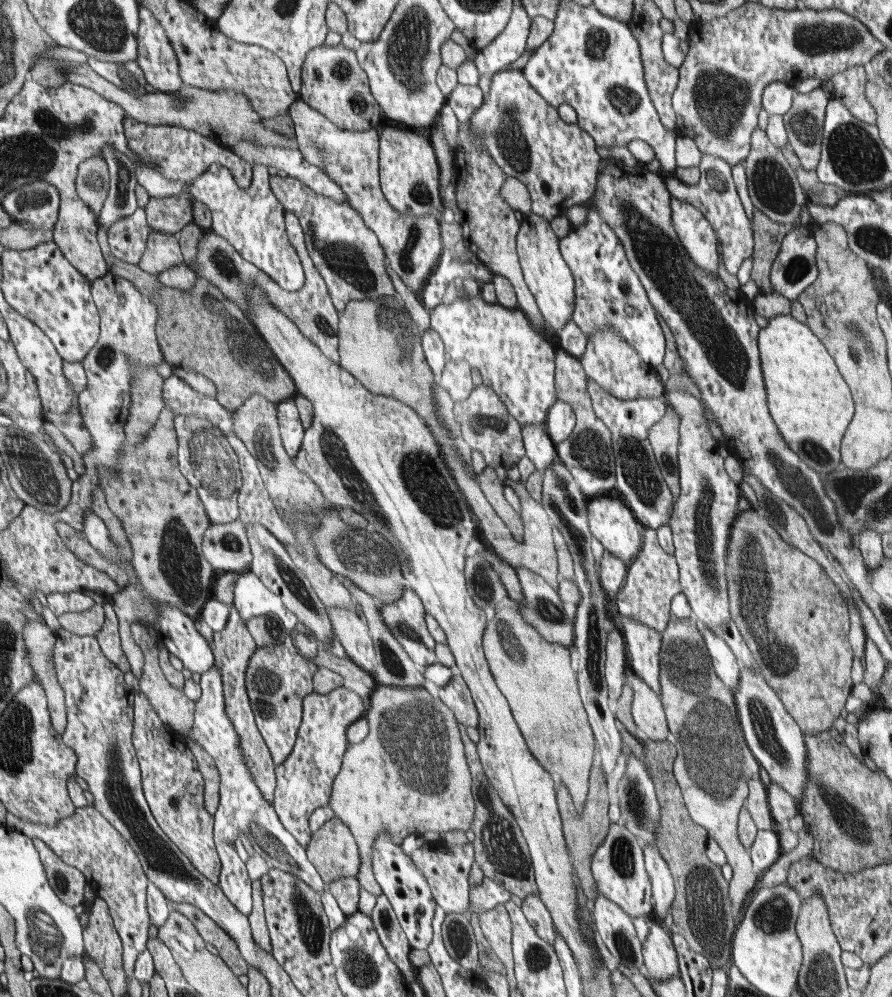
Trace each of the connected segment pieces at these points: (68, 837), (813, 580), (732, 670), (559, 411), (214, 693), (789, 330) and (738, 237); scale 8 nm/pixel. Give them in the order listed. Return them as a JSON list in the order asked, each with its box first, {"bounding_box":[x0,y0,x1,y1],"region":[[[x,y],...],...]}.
[{"bounding_box":[5,805,151,976],"region":[[[92,805],[77,808],[72,816],[59,820],[50,826],[44,823],[33,823],[18,818],[7,812],[5,824],[18,832],[25,833],[31,839],[40,838],[47,844],[65,864],[74,866],[85,874],[90,889],[96,897],[108,902],[109,912],[112,914],[117,933],[124,944],[124,967],[127,976],[132,976],[135,960],[140,953],[147,951],[148,931],[151,918],[148,915],[146,896],[149,884],[139,856],[129,845],[129,842],[101,815]]]},{"bounding_box":[727,508,855,734],"region":[[[753,508],[742,511],[730,528],[727,579],[729,596],[732,598],[732,621],[752,650],[760,674],[781,697],[803,733],[818,734],[830,730],[845,708],[855,685],[852,677],[854,654],[848,640],[849,608],[840,588],[812,557],[788,544],[766,518]]]},{"bounding_box":[703,624,740,691],"region":[[[703,624],[703,631],[705,632],[708,651],[710,651],[710,656],[713,656],[713,664],[718,678],[731,691],[734,691],[739,684],[740,664],[737,657],[720,633],[707,628],[705,624]]]},{"bounding_box":[544,400,577,448],"region":[[[560,400],[550,408],[549,418],[544,424],[551,442],[558,448],[561,448],[565,440],[573,435],[576,425],[577,418],[572,406]]]},{"bounding_box":[182,664,327,896],"region":[[[213,664],[208,672],[201,674],[199,685],[201,697],[196,701],[193,727],[188,734],[182,735],[185,735],[187,742],[192,740],[200,744],[212,756],[219,769],[219,805],[214,813],[216,844],[234,844],[238,834],[242,832],[255,852],[266,860],[270,867],[295,875],[321,896],[327,885],[309,862],[305,848],[286,830],[273,805],[263,799],[263,794],[254,782],[240,746],[240,737],[226,712],[221,672],[216,664]]]},{"bounding_box":[758,314,854,472],"region":[[[791,314],[769,319],[767,326],[762,328],[762,340],[758,340],[758,346],[762,348],[761,371],[766,372],[765,386],[766,394],[770,396],[770,414],[778,424],[778,432],[782,432],[786,444],[812,470],[832,472],[842,465],[841,440],[854,416],[850,390],[842,380],[835,360],[807,323],[798,322]]]},{"bounding_box":[666,154,755,275],"region":[[[703,154],[703,160],[699,170],[701,171],[699,185],[685,185],[671,182],[671,180],[666,178],[666,188],[672,194],[672,197],[676,197],[682,201],[688,201],[695,207],[699,207],[706,218],[710,220],[714,230],[717,232],[717,236],[722,240],[726,272],[736,275],[741,270],[742,263],[747,258],[751,258],[752,248],[755,248],[755,240],[752,240],[753,228],[750,228],[750,220],[746,216],[747,212],[734,184],[733,167],[722,157]]]}]

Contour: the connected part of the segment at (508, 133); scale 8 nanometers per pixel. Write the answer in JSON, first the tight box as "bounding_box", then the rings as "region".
{"bounding_box":[469,69,602,221],"region":[[[502,69],[496,74],[491,76],[490,90],[486,94],[486,98],[483,98],[483,103],[477,108],[475,113],[471,116],[469,120],[471,122],[471,128],[473,129],[473,134],[479,136],[481,134],[481,144],[485,146],[485,150],[489,152],[489,155],[493,158],[493,161],[507,174],[508,177],[520,180],[529,192],[532,194],[532,212],[551,221],[553,218],[559,217],[568,211],[570,207],[578,205],[581,202],[587,201],[593,198],[595,194],[594,188],[597,187],[597,178],[599,177],[599,165],[601,164],[602,156],[597,151],[596,141],[593,136],[590,136],[589,132],[586,132],[577,123],[568,124],[560,119],[558,115],[557,108],[554,108],[531,84],[526,78],[523,69],[513,70],[513,69]]]}

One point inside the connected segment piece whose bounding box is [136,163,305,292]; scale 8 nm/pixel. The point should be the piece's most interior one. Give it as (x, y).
(252, 219)

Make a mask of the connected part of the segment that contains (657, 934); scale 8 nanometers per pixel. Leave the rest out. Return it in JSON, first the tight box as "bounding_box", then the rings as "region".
{"bounding_box":[645,920,678,981],"region":[[[658,920],[649,922],[650,934],[645,942],[645,963],[648,978],[657,981],[678,977],[678,960],[669,932]]]}

